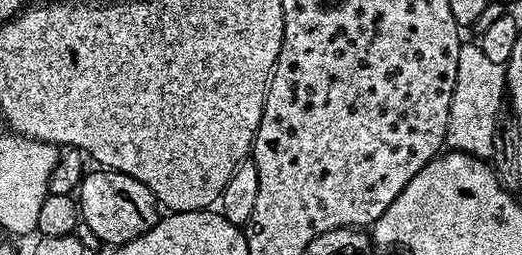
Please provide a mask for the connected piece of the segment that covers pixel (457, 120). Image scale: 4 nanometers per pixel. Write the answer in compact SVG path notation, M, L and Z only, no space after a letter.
M464 41L457 56L457 84L453 88L453 100L449 104L446 145L462 154L490 159L493 155L493 128L504 109L506 92L506 66L489 60L489 56L485 56L483 49L474 41Z

